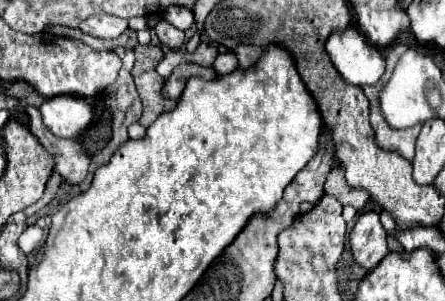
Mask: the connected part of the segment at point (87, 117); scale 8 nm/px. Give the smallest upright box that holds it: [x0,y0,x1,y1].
[40,96,92,138]

